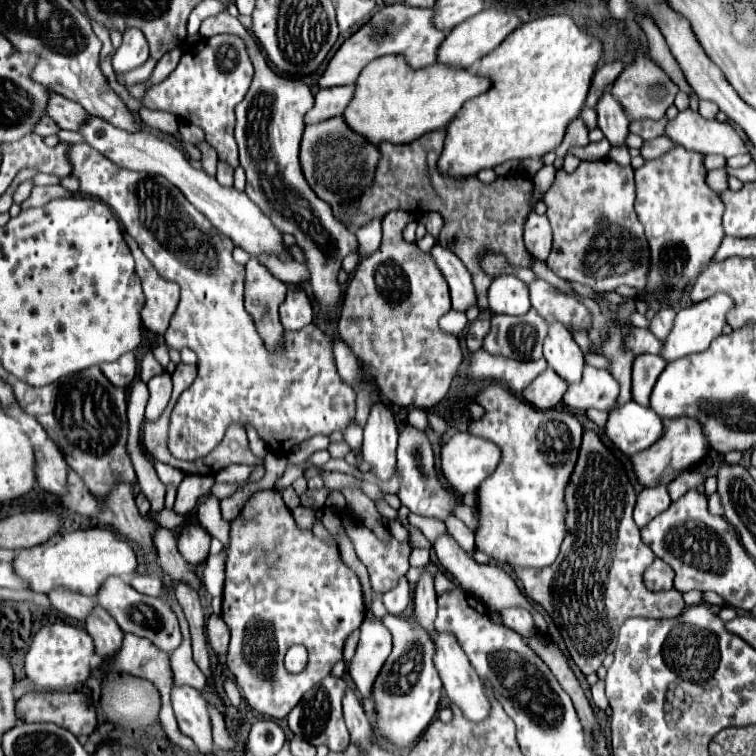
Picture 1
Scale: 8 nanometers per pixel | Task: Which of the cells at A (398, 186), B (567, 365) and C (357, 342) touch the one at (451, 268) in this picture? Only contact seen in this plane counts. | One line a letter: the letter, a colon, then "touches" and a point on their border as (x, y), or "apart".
A: touches (464, 266)
B: apart
C: touches (443, 277)

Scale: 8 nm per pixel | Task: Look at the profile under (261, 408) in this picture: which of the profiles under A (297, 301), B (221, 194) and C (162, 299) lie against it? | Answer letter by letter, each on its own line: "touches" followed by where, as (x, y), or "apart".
A: touches (300, 328)
B: touches (167, 181)
C: touches (168, 280)

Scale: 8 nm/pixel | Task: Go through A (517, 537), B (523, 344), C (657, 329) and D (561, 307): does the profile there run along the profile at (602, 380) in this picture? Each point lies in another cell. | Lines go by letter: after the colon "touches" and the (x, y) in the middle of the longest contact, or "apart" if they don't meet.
A: touches (569, 409)
B: apart
C: apart
D: apart

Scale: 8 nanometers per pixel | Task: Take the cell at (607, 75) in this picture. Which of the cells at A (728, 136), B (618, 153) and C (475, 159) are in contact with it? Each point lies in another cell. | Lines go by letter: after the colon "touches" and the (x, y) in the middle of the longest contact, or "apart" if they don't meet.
A: apart
B: apart
C: touches (590, 85)

